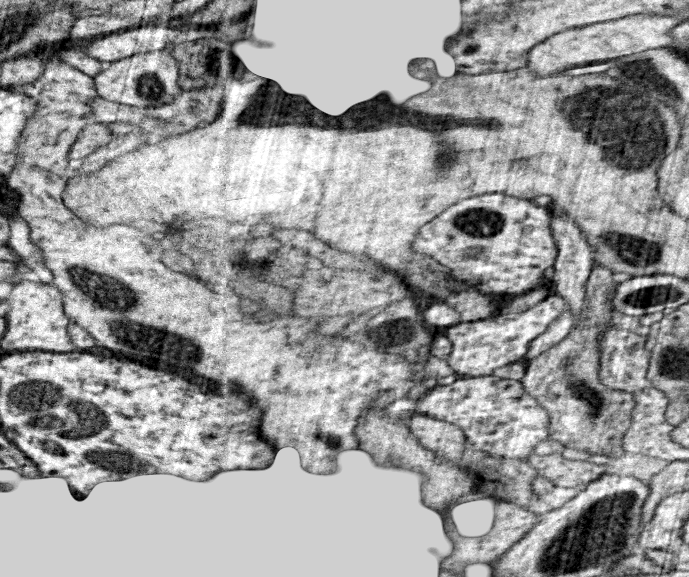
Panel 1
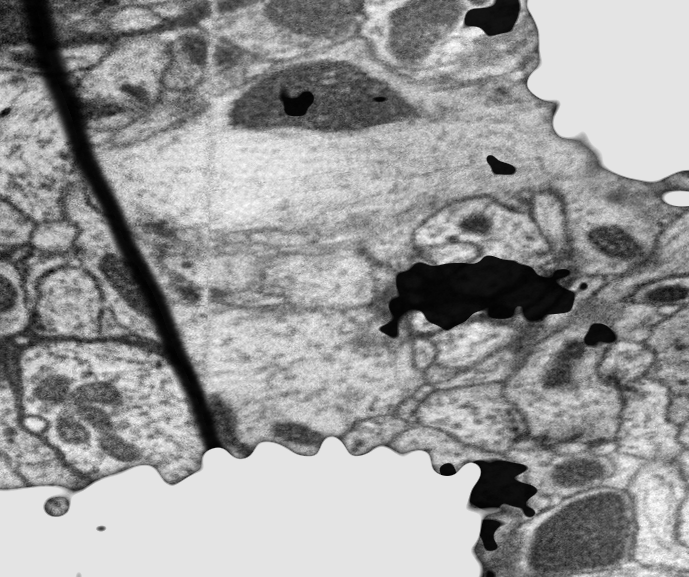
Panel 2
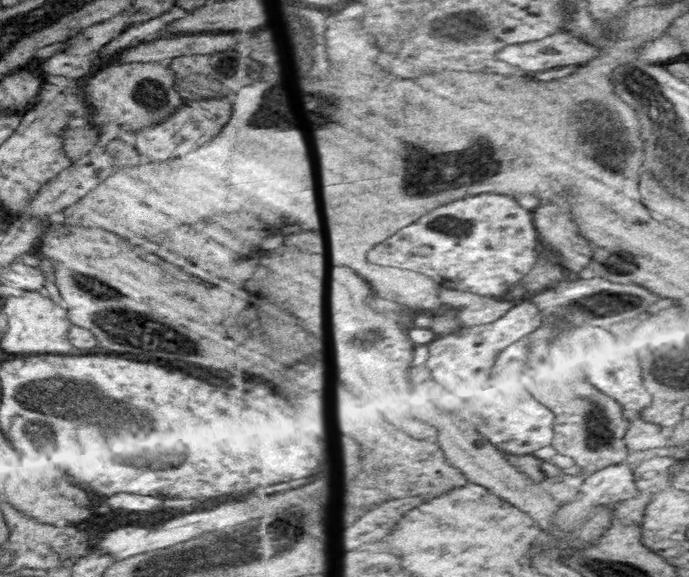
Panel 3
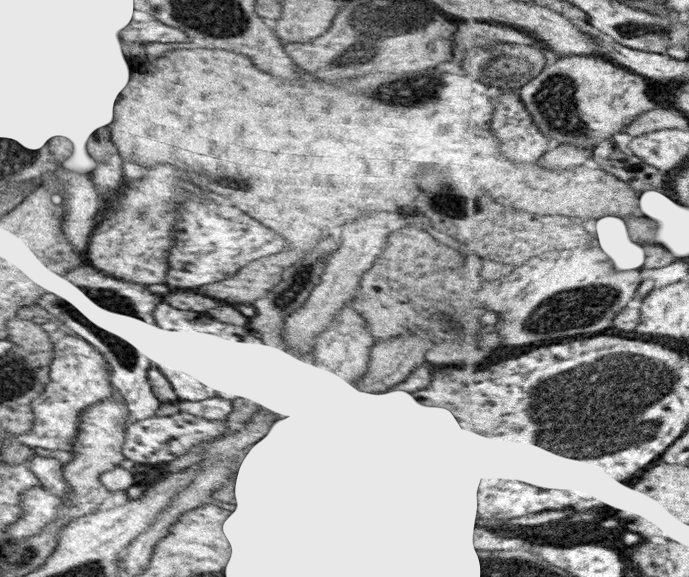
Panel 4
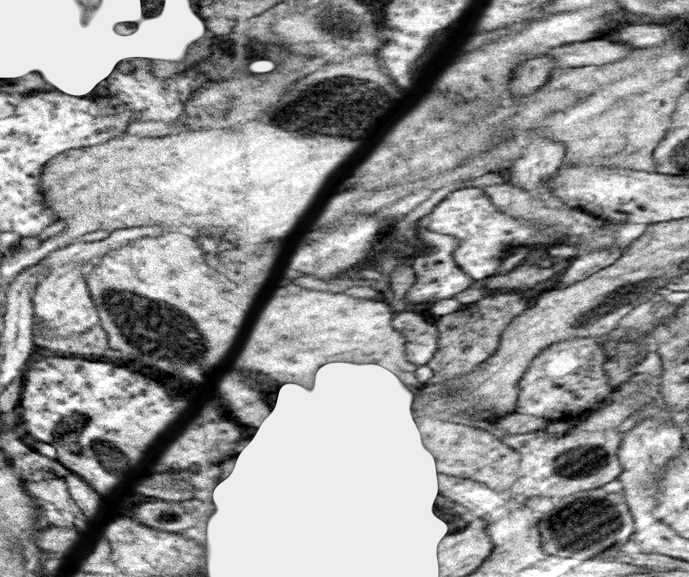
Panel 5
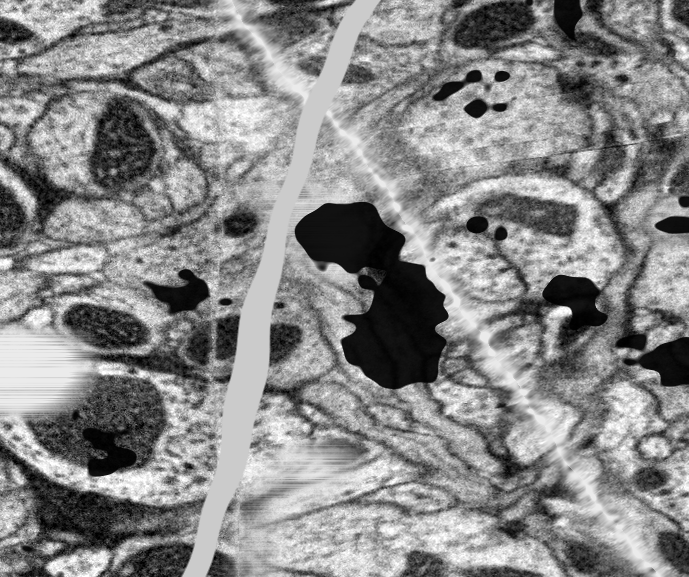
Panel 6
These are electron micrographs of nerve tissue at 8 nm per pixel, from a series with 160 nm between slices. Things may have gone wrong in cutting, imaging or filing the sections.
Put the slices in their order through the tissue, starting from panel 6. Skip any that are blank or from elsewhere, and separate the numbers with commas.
6, 4, 3, 1, 2, 5

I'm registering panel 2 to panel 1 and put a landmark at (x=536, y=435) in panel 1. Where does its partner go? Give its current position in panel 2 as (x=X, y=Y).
(x=525, y=439)

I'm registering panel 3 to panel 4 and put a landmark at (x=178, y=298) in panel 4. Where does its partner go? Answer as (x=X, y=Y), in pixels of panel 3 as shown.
(x=493, y=314)

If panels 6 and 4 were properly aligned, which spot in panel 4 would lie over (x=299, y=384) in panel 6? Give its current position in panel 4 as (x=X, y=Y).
(x=412, y=361)

